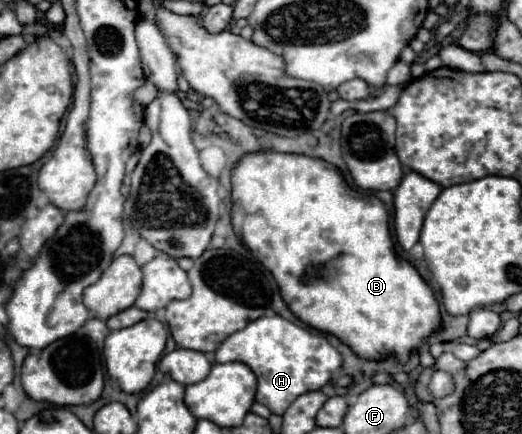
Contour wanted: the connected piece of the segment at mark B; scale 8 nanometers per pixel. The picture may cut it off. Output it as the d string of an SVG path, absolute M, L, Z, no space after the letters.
M247 153L247 157L243 157L239 161L239 165L233 171L231 177L233 183L233 229L237 235L241 235L241 241L251 249L251 253L255 255L255 259L273 273L275 283L279 285L281 297L283 301L289 305L289 309L293 311L293 315L297 319L301 319L303 323L323 331L323 333L331 333L337 339L341 339L345 345L349 345L353 349L353 353L361 359L371 359L371 361L383 361L389 355L395 355L397 361L401 365L405 365L411 357L413 351L419 349L419 345L429 339L431 335L435 335L441 329L441 313L439 313L439 305L435 301L433 289L423 281L423 277L417 273L417 269L403 259L401 255L397 255L391 233L389 233L389 215L385 205L375 197L375 195L363 195L355 189L351 189L345 179L339 175L339 171L335 167L327 167L323 159L313 159L313 157L305 157L305 155L285 155L285 153Z

